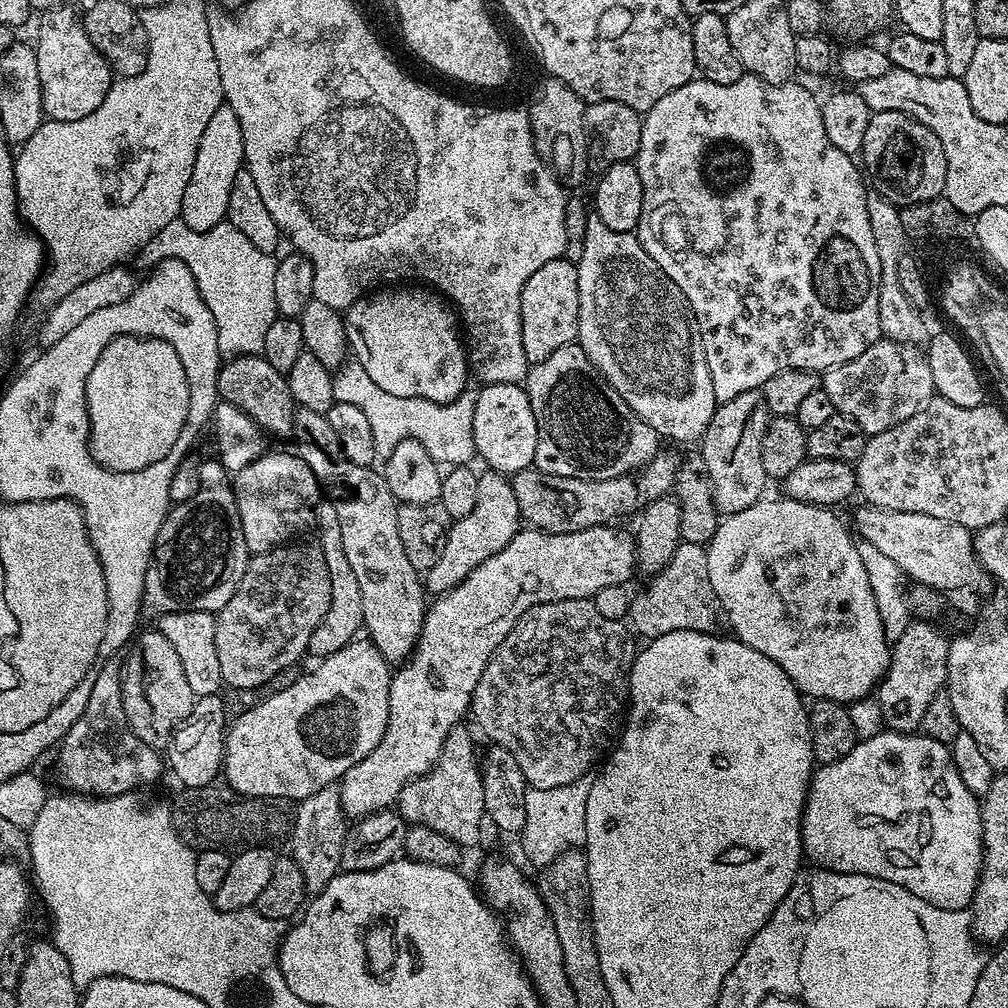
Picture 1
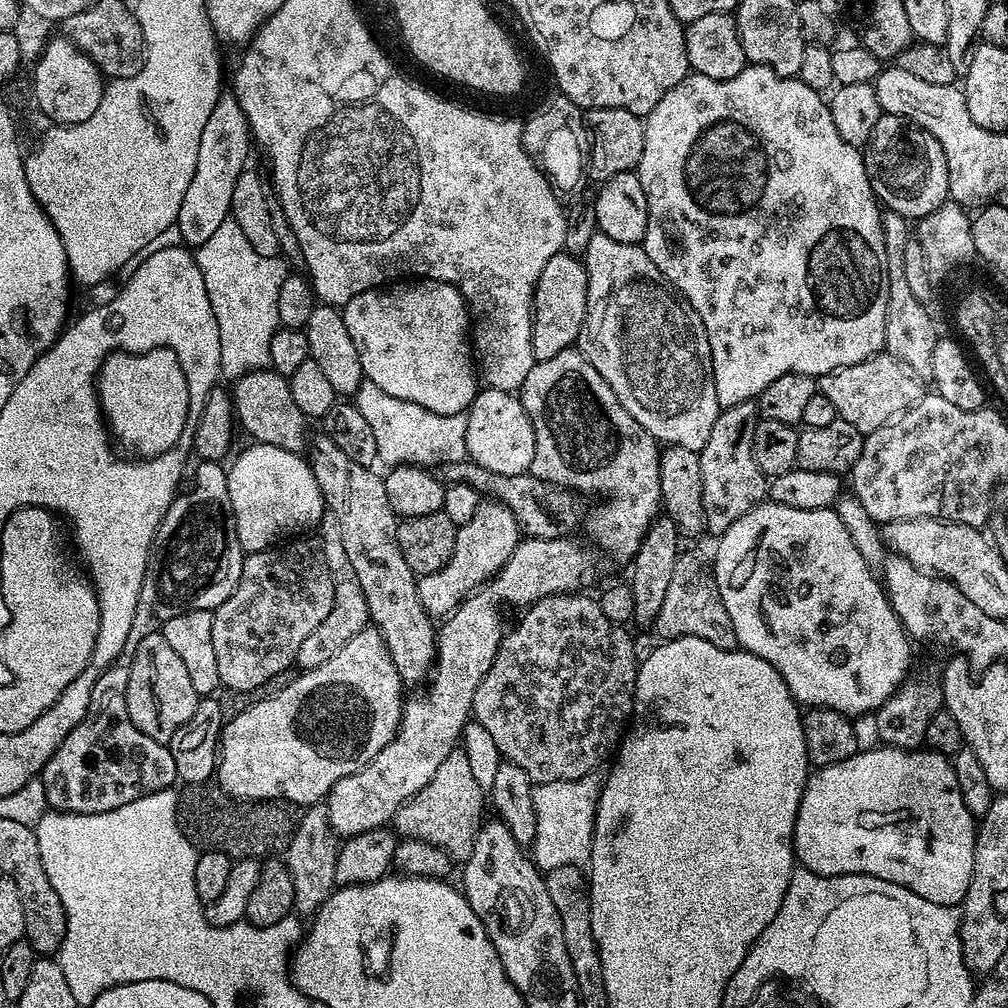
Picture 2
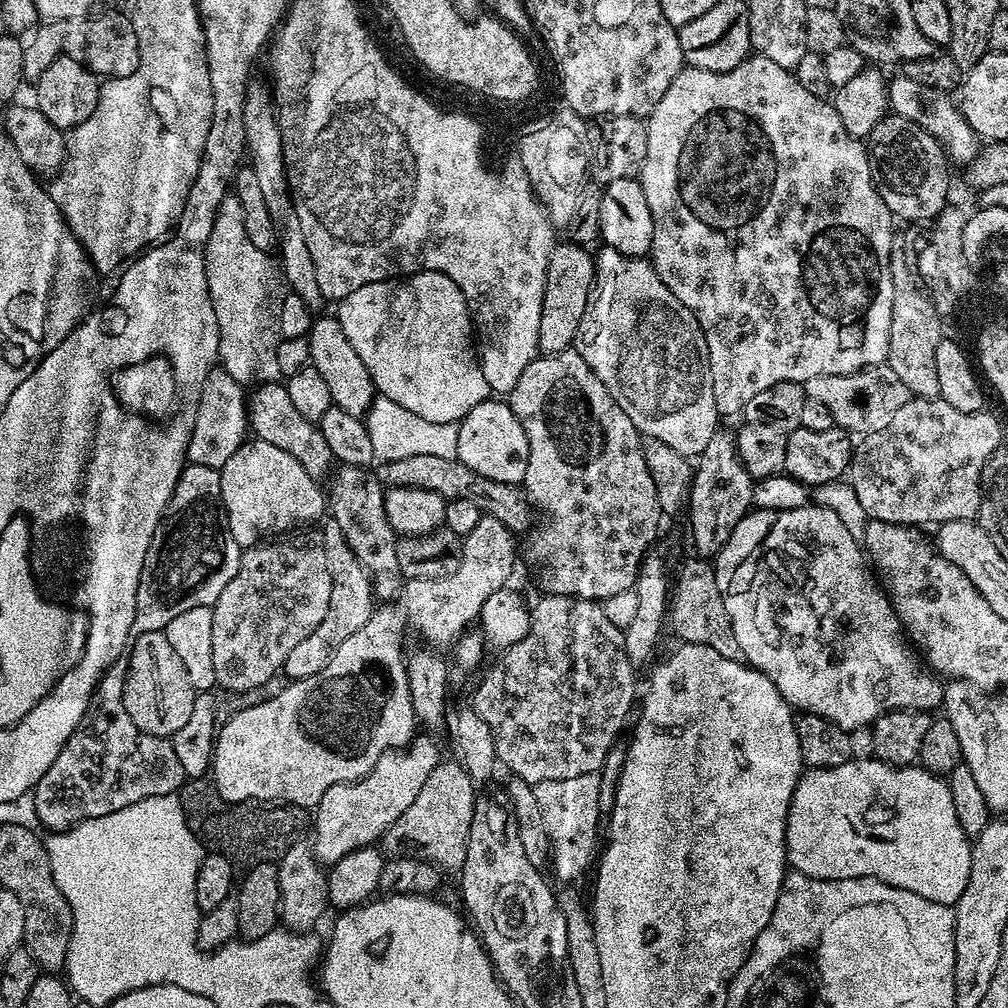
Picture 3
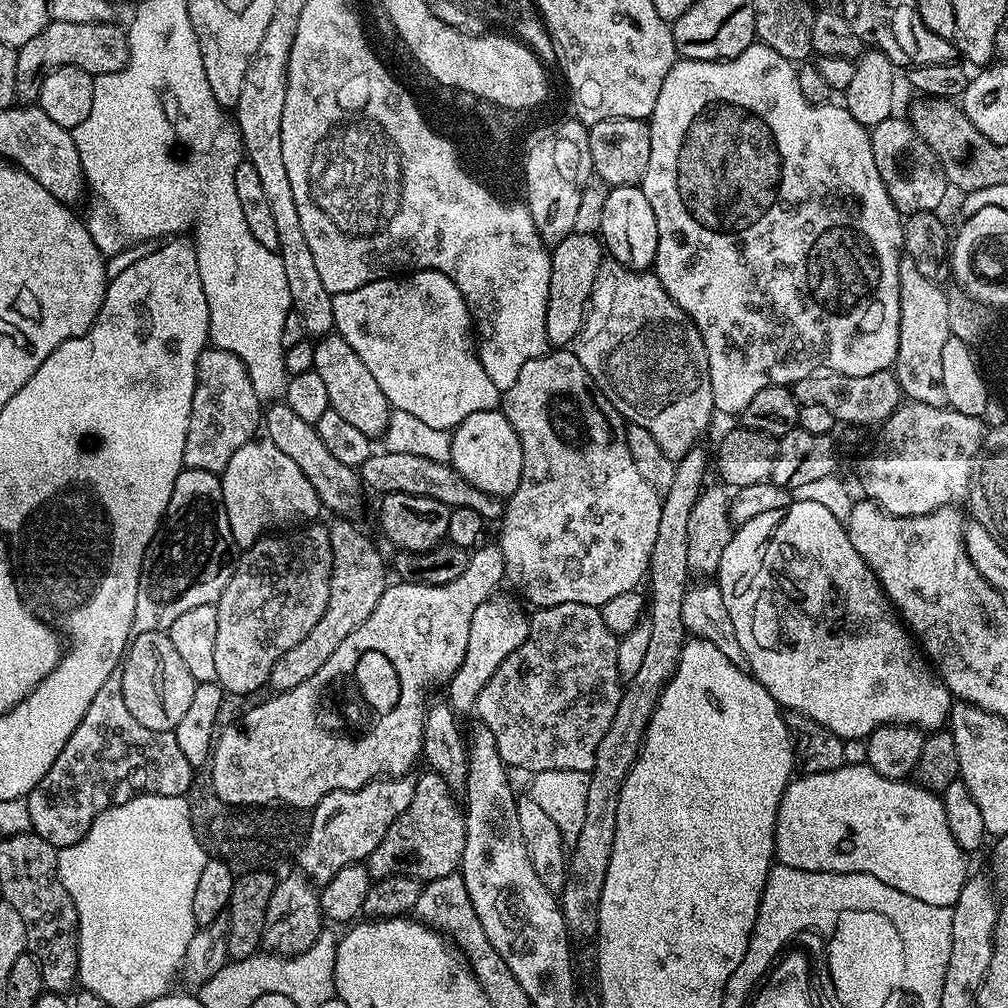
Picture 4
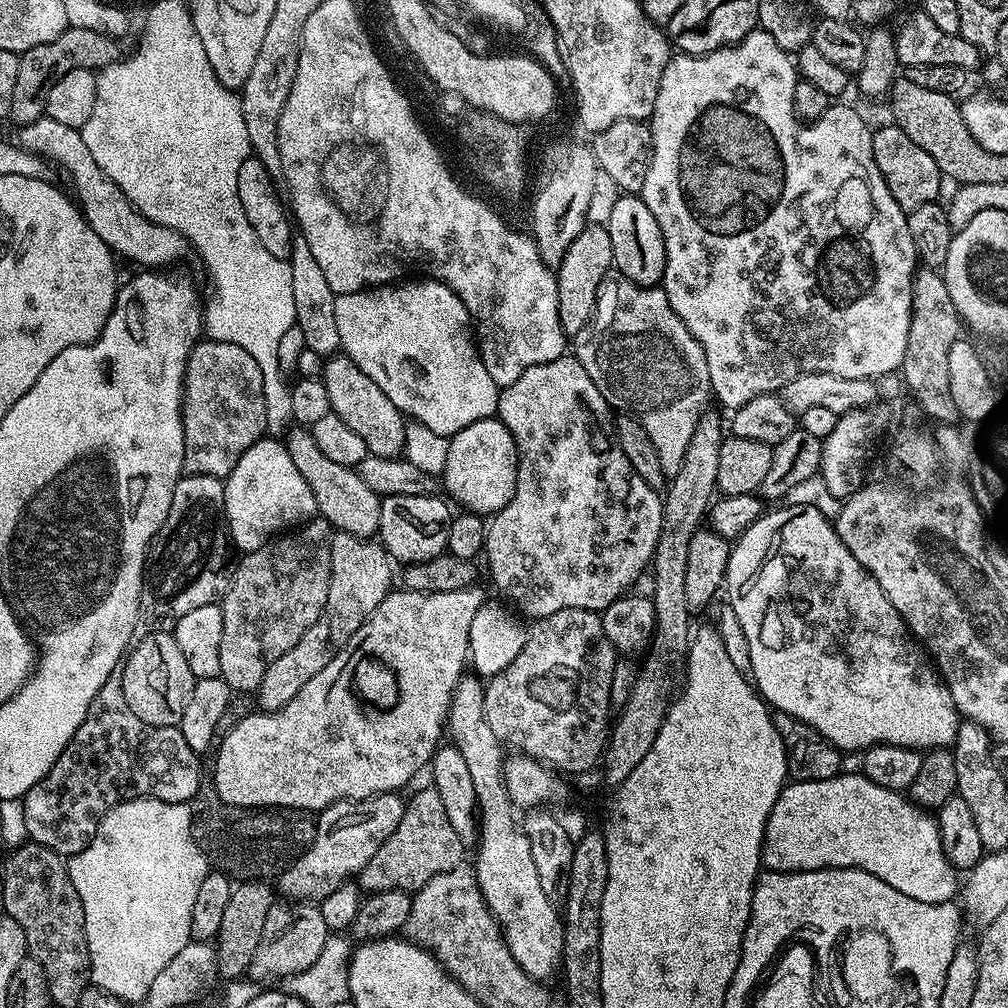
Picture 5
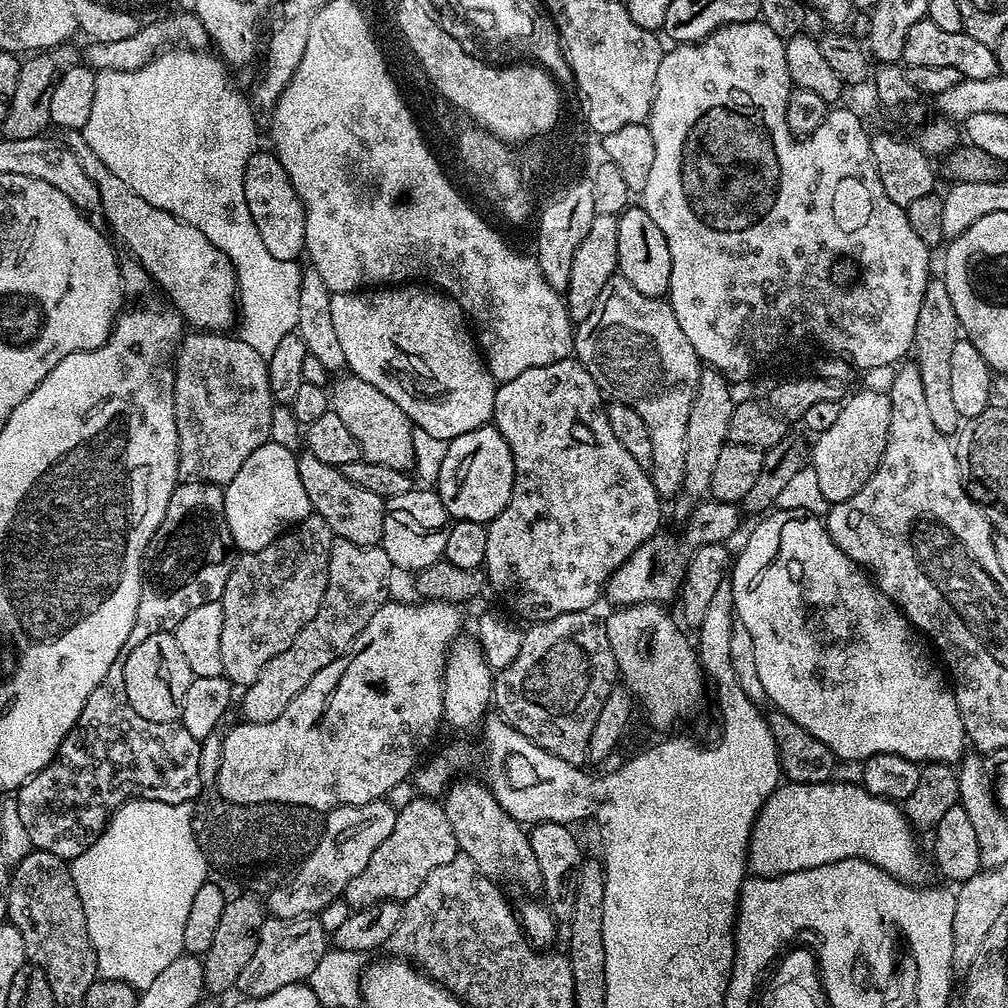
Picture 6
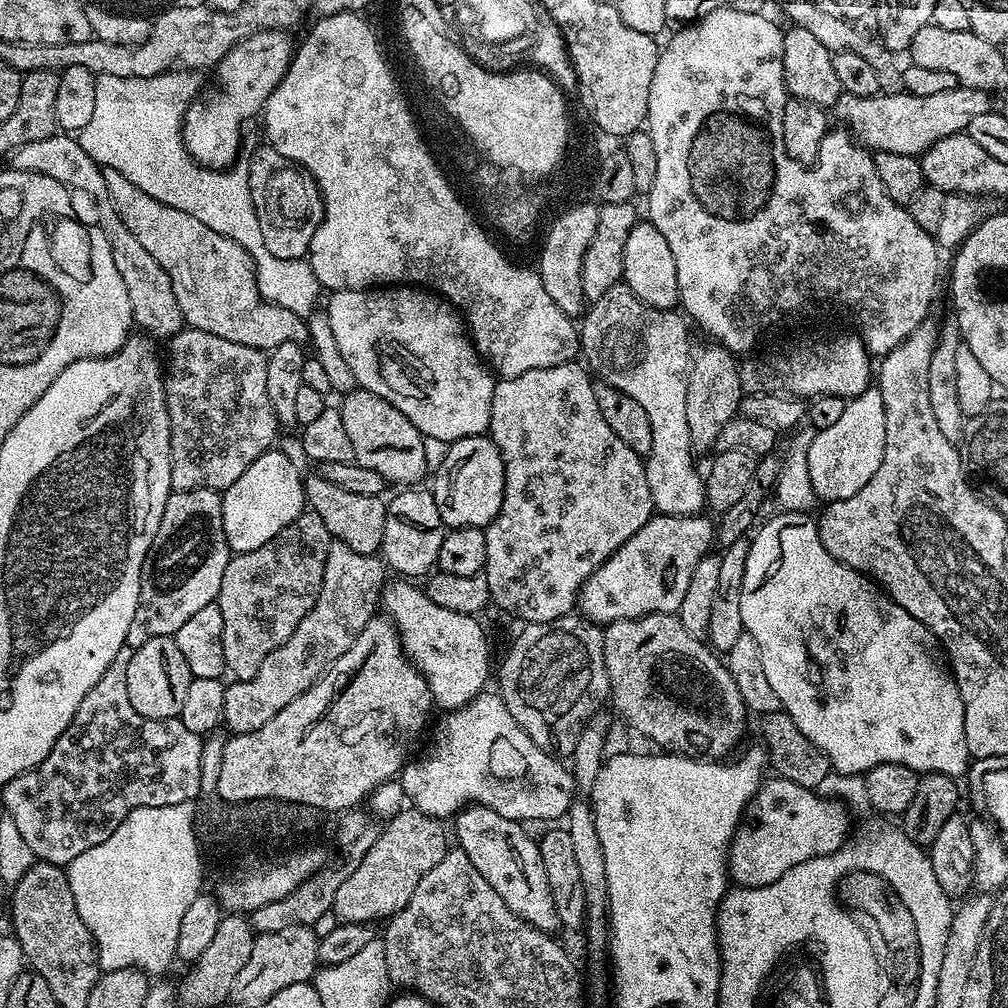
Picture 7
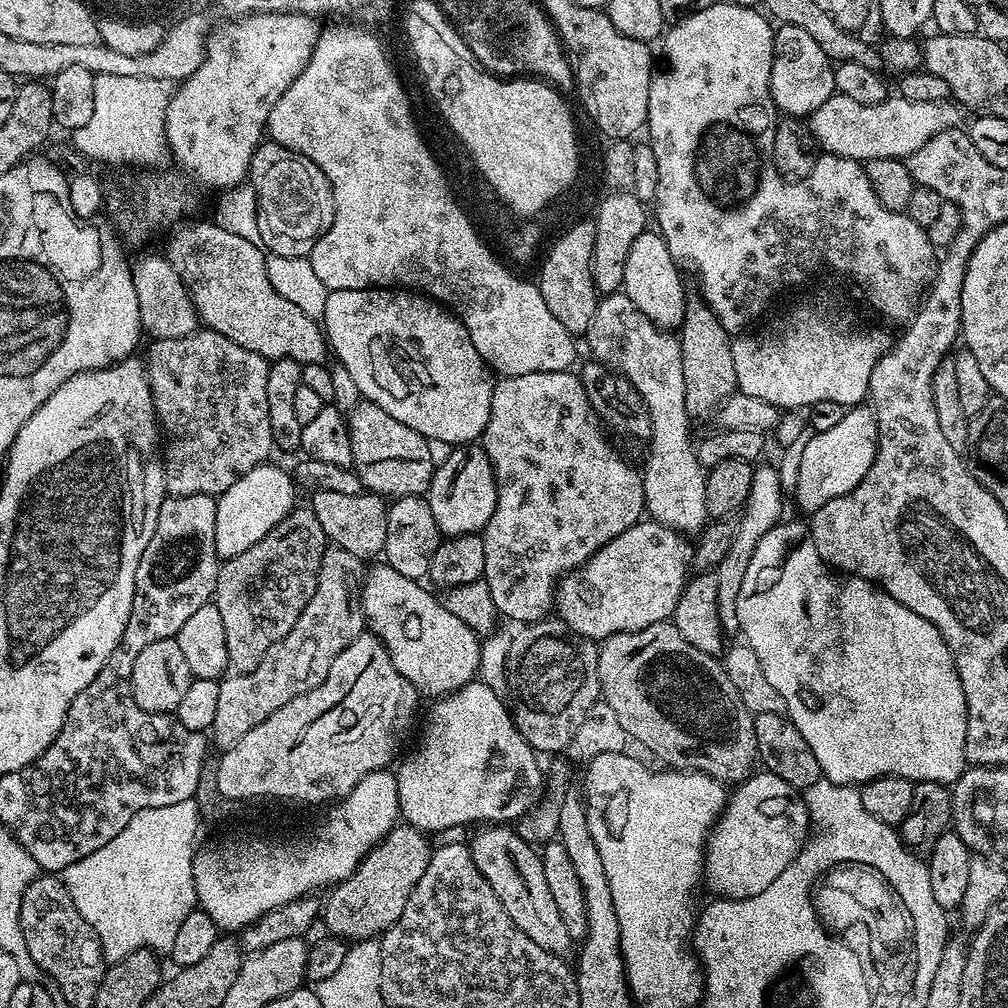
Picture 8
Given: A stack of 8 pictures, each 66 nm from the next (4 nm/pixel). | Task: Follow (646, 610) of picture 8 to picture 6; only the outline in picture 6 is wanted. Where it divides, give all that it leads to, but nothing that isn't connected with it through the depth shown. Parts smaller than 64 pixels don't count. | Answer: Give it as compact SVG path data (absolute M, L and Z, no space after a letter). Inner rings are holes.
M705 499L697 503L696 508L684 524L684 533L680 540L667 536L664 530L640 544L622 566L618 566L606 585L606 600L612 606L627 606L630 604L667 605L667 600L675 601L680 595L680 586L684 582L684 572L688 569L689 554L707 544L728 542L728 539L740 528L742 508L740 504L731 504L721 500Z

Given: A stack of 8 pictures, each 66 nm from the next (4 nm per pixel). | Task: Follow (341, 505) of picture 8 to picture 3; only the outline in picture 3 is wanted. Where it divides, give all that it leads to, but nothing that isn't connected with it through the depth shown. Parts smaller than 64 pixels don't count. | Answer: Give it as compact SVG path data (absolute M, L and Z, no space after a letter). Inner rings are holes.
M283 383L262 384L253 392L256 393L248 396L248 426L254 433L255 439L270 442L270 446L278 446L278 450L286 450L286 454L290 454L290 458L294 458L294 462L298 462L302 470L310 474L310 478L314 478L317 482L323 481L323 476L325 475L325 479L329 475L328 464L331 465L333 459L330 446L326 446L326 438L322 438L319 427L313 421L302 418L301 412L294 407L294 401Z

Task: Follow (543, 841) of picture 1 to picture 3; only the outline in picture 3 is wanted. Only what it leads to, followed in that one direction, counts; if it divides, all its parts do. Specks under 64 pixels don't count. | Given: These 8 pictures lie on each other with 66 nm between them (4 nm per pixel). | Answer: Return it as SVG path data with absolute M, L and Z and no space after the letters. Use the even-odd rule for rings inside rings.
M597 772L578 775L575 778L554 779L533 785L539 810L546 822L547 836L551 842L550 864L552 871L562 880L570 884L576 882L593 863L596 849L596 832L598 818L602 813L598 802L601 789L600 775Z

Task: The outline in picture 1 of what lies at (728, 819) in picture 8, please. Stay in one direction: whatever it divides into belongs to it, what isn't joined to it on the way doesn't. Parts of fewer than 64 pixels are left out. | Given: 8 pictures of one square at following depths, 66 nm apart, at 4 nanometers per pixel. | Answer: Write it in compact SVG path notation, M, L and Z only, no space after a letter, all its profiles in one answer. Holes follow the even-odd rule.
M883 730L883 731L880 731L880 732L879 732L879 733L878 733L878 734L875 734L875 735L874 735L874 737L872 737L872 738L866 738L866 739L865 739L865 740L861 740L861 741L859 741L859 742L858 742L858 743L856 743L856 745L855 745L855 746L854 746L854 750L850 750L850 754L846 754L846 758L842 758L842 759L841 759L841 760L839 760L839 761L838 761L838 762L830 762L830 763L829 763L829 764L820 764L820 765L819 765L819 767L817 767L817 769L818 769L818 770L817 770L817 771L816 771L816 769L815 769L815 771L813 771L813 772L812 772L812 773L811 773L811 775L812 775L812 784L811 784L811 785L810 785L810 787L809 787L809 788L808 788L808 800L807 800L807 802L805 802L805 803L804 803L804 821L803 821L803 822L802 822L802 838L803 838L803 839L804 839L804 854L805 854L805 857L807 857L807 859L808 859L808 860L809 860L809 861L810 861L810 860L811 860L811 859L812 859L812 860L813 860L813 862L814 862L814 863L816 863L816 864L813 864L813 865L816 865L816 866L819 866L819 867L820 867L820 868L821 868L821 869L824 869L824 870L835 870L835 871L837 871L837 872L845 872L845 873L846 873L846 874L858 874L858 875L866 875L866 876L869 876L869 877L870 877L870 878L878 878L878 879L879 879L879 880L885 880L885 879L887 879L887 880L889 880L889 881L890 881L890 882L894 882L894 883L895 883L895 884L903 884L903 886L904 886L904 888L905 888L905 889L906 889L906 890L910 890L910 894L914 894L914 895L915 895L915 896L917 896L917 897L918 897L918 898L922 898L922 902L930 902L930 906L938 906L938 907L939 907L939 908L941 908L941 909L942 909L942 910L958 910L958 909L959 909L959 908L968 908L968 907L969 907L969 905L971 905L971 902L972 902L972 896L973 896L973 895L974 895L974 894L975 894L975 892L976 892L976 883L978 883L978 882L979 882L979 880L980 880L980 871L981 871L981 870L982 870L982 866L983 866L983 865L984 865L984 831L983 831L983 830L982 830L982 814L981 814L981 813L980 813L980 806L981 806L981 801L980 801L980 800L979 800L979 799L978 799L978 798L977 798L977 796L976 796L976 795L974 795L974 794L973 794L973 792L971 792L971 791L970 791L970 790L966 790L966 782L962 782L962 778L961 778L961 777L960 777L960 775L958 775L958 766L954 766L954 758L953 758L953 757L952 757L952 750L951 750L951 747L949 747L949 745L946 745L946 744L943 744L943 742L942 742L942 741L940 741L940 740L935 740L935 739L934 739L934 738L930 738L930 737L929 737L929 736L925 736L925 735L923 735L923 734L913 734L913 733L911 733L911 732L889 732L889 731L887 731L887 730Z

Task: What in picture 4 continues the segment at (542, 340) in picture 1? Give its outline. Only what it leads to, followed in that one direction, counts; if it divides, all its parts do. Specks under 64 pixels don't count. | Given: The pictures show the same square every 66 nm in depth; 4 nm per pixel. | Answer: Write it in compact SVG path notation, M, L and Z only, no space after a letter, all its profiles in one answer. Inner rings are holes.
M574 231L566 238L562 238L562 242L555 244L551 253L546 338L553 349L564 350L575 341L576 336L582 330L588 302L592 299L594 282L598 278L598 270L606 259L606 249L599 235L578 234Z

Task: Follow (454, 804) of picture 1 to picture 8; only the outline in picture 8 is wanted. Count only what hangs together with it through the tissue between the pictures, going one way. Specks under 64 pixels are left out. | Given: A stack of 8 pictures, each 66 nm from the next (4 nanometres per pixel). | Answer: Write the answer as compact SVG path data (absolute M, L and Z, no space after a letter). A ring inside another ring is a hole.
M405 822L397 823L390 829L384 835L384 839L366 853L364 861L341 884L335 885L327 893L328 901L325 899L322 904L322 918L326 922L329 933L340 937L345 942L355 942L379 937L387 932L390 926L394 926L402 910L406 910L406 902L414 886L418 886L418 878L426 874L426 866L430 862L433 850L433 845L428 844L428 840L429 837L425 833Z

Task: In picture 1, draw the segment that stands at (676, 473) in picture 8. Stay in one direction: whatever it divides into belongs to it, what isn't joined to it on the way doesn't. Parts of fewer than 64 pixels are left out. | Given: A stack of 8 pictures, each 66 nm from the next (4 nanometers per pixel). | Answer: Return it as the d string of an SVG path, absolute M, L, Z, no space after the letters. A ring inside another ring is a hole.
M595 214L589 215L586 222L586 246L582 260L575 266L578 270L578 343L580 349L587 354L590 362L594 362L594 366L606 378L606 382L610 382L610 386L614 386L614 390L622 394L630 410L634 410L634 414L638 414L638 418L642 418L642 422L646 422L665 441L677 440L680 444L688 444L691 440L699 441L704 435L706 426L710 426L710 418L714 418L717 400L714 398L714 382L710 382L710 366L706 366L706 346L702 346L700 327L686 294L682 294L679 285L661 270L658 262L650 258L650 254L646 254L646 250L640 245L640 240L633 233L610 230L610 226L606 226L606 222L599 220Z

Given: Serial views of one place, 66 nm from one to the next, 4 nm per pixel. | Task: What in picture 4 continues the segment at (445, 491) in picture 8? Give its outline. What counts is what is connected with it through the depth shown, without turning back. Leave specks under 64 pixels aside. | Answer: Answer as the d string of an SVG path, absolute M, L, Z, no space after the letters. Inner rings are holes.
M503 411L479 412L470 414L451 433L453 468L470 486L490 494L507 498L518 490L518 482L522 478L522 442L518 442L518 434L514 426L505 418Z

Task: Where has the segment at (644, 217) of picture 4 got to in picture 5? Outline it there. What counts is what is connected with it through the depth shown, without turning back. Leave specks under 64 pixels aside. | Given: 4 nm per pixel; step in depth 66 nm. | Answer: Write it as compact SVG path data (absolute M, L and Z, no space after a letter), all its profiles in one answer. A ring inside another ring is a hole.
M621 194L614 202L614 211L606 225L610 234L610 250L615 271L620 272L627 280L636 284L656 286L664 279L666 246L662 230L658 230L656 213L646 206L646 202L636 194Z

